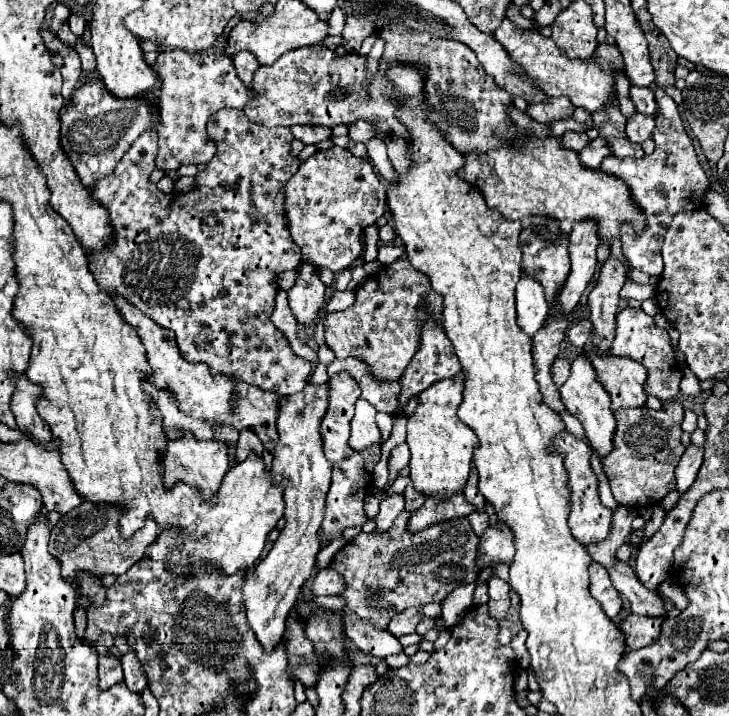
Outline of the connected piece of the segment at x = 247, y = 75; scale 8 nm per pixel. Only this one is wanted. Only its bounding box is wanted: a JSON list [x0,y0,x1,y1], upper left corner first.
[234,51,260,85]

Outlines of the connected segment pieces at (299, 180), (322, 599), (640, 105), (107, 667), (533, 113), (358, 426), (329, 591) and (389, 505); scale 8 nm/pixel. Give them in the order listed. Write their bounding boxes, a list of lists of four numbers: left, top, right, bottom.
[[284,147,386,273],[314,596,346,612],[630,87,658,117],[98,655,124,691],[528,97,574,123],[348,399,382,451],[312,567,344,595],[374,495,404,533]]

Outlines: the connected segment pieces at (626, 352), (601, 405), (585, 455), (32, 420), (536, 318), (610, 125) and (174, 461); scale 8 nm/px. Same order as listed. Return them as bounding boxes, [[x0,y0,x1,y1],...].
[[612,307,682,401],[560,353,616,459],[554,431,612,543],[8,371,52,443],[516,275,548,335],[592,101,644,157],[164,435,230,499]]

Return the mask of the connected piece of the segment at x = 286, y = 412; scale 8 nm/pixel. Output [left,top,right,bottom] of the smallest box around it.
[242,383,332,649]

